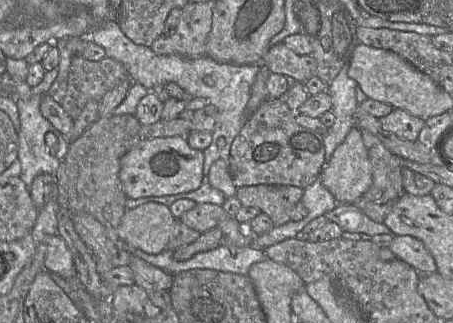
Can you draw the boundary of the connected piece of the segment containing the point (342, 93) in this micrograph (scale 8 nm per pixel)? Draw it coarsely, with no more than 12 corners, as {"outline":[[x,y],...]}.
{"outline":[[342,68],[326,90],[333,125],[322,135],[326,162],[355,127],[358,84]]}

